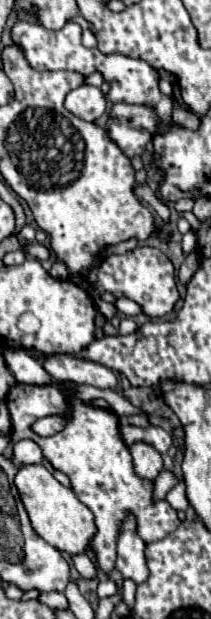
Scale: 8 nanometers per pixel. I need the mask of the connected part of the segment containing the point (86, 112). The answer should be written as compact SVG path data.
M84 84L84 86L78 86L72 92L68 92L64 106L74 116L78 116L86 122L94 122L96 118L100 118L106 112L106 96L100 88Z

